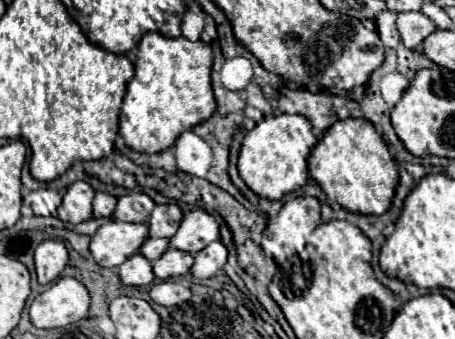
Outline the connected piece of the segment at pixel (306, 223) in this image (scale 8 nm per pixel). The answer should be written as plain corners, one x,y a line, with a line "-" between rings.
294,197
268,221
262,236
262,249
276,263
298,255
306,247
308,235
320,225
320,203
316,197

